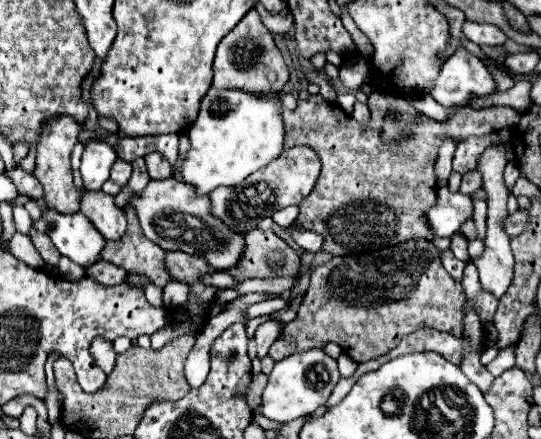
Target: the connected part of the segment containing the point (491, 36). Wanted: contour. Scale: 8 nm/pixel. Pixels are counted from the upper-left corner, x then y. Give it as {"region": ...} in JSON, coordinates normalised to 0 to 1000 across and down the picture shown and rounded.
{"region":[[[858,50],[858,77],[865,91],[887,105],[928,105],[939,82],[928,73],[928,64],[913,55],[880,55],[880,50]]]}

